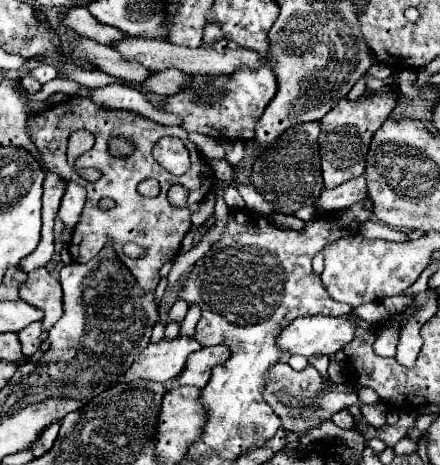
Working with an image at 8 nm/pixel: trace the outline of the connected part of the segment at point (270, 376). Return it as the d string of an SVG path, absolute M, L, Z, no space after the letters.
M284 362L274 364L266 372L266 386L262 396L266 404L274 410L274 414L282 420L282 428L298 436L320 426L324 420L330 420L336 412L352 404L360 406L356 392L348 384L324 384L322 376L314 366L306 366L304 370L296 372L290 368L290 364L284 364Z

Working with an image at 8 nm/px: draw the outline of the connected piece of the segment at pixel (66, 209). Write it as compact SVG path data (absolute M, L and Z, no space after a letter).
M66 184L66 194L62 198L60 204L60 220L64 222L66 230L72 232L80 220L80 212L84 208L84 200L86 200L86 190L82 190L80 184Z

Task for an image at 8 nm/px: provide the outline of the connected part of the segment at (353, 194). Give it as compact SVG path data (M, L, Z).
M362 174L354 180L348 180L344 184L340 184L338 188L322 190L322 194L316 202L316 210L320 210L320 212L338 212L338 210L346 210L348 206L358 204L366 198L368 198L368 188L366 188L366 178Z

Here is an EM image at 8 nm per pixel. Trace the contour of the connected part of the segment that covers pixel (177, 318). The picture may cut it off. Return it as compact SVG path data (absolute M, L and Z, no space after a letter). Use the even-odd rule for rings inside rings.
M176 300L174 302L174 306L170 308L170 312L168 312L168 318L172 320L172 322L182 322L184 320L184 316L186 316L186 312L188 312L188 306L186 306L186 302L182 302L182 300Z

